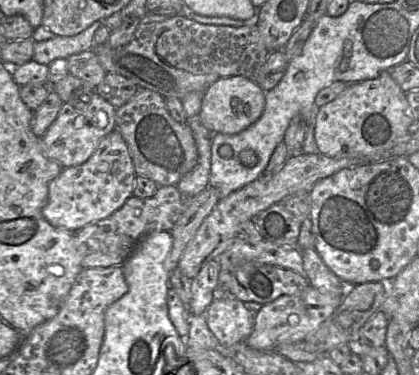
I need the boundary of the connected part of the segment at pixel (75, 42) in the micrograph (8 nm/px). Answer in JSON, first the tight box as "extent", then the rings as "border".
{"extent":[32,21,104,66],"border":[[[96,21],[75,36],[55,35],[51,39],[34,42],[32,60],[48,66],[55,59],[68,59],[74,54],[91,50],[94,46],[94,34],[103,24],[104,21]]]}

